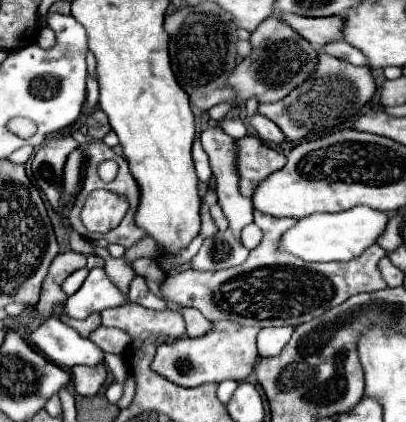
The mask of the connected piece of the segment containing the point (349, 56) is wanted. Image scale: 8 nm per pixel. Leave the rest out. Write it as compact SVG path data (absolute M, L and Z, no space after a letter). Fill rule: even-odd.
M340 40L340 42L332 42L332 44L326 44L322 48L326 54L330 56L338 56L346 62L352 62L352 64L360 64L360 66L368 66L368 58L358 50L358 48L352 48L348 42Z

